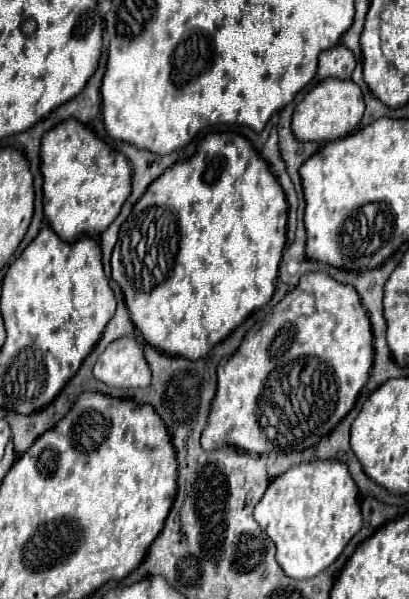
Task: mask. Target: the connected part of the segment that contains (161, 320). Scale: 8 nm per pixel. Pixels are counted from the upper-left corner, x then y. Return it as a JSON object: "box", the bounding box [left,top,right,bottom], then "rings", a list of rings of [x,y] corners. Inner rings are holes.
{"box":[112,133,288,359],"rings":[[[212,133],[200,143],[194,157],[174,163],[168,171],[164,171],[164,175],[160,175],[160,179],[156,179],[156,183],[152,183],[152,187],[148,187],[148,191],[140,197],[140,201],[132,209],[130,217],[122,223],[118,241],[112,251],[112,277],[120,285],[126,307],[132,317],[132,323],[142,333],[146,343],[164,353],[170,353],[170,355],[180,355],[186,359],[200,359],[216,343],[224,341],[252,311],[266,305],[274,293],[278,265],[280,265],[280,259],[284,253],[284,245],[286,245],[286,215],[288,215],[288,203],[286,203],[280,183],[272,175],[268,163],[264,163],[264,159],[258,155],[258,151],[242,135]]]}

